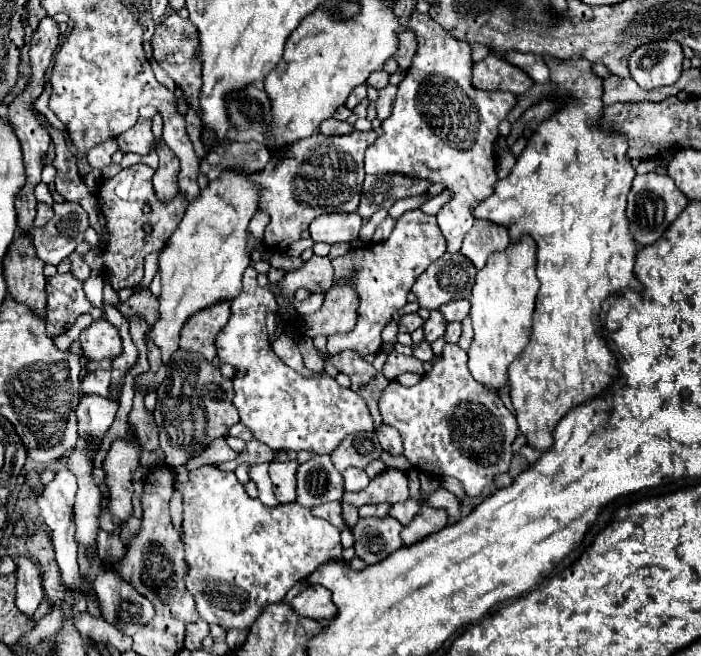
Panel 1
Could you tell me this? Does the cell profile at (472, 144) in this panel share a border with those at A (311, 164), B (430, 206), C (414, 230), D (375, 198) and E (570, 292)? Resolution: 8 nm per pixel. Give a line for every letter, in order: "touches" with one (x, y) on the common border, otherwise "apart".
A: touches (364, 153)
B: touches (447, 202)
C: touches (441, 232)
D: touches (402, 174)
E: touches (482, 200)

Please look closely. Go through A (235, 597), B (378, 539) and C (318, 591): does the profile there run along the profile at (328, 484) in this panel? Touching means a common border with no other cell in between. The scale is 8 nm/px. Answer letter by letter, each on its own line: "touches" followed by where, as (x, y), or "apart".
A: touches (303, 506)
B: apart
C: apart

